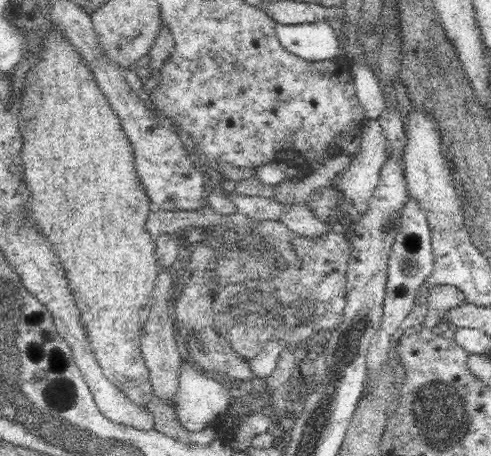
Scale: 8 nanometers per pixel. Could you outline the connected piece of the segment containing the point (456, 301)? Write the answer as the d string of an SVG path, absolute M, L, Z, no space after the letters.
M436 284L428 290L426 326L435 326L442 319L442 316L457 308L466 301L466 295L458 287L450 284Z

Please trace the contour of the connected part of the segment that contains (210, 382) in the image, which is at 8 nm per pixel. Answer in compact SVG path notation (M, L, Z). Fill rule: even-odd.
M183 361L179 368L178 390L175 394L175 408L180 424L190 432L196 432L216 422L224 415L230 405L231 385L226 379L210 376L196 368L191 361Z

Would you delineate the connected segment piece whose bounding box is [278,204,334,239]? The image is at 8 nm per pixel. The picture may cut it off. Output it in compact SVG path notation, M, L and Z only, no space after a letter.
M284 204L284 206L287 210L278 222L286 225L297 236L320 238L334 229L330 228L326 222L319 220L313 214L313 210L305 204Z

